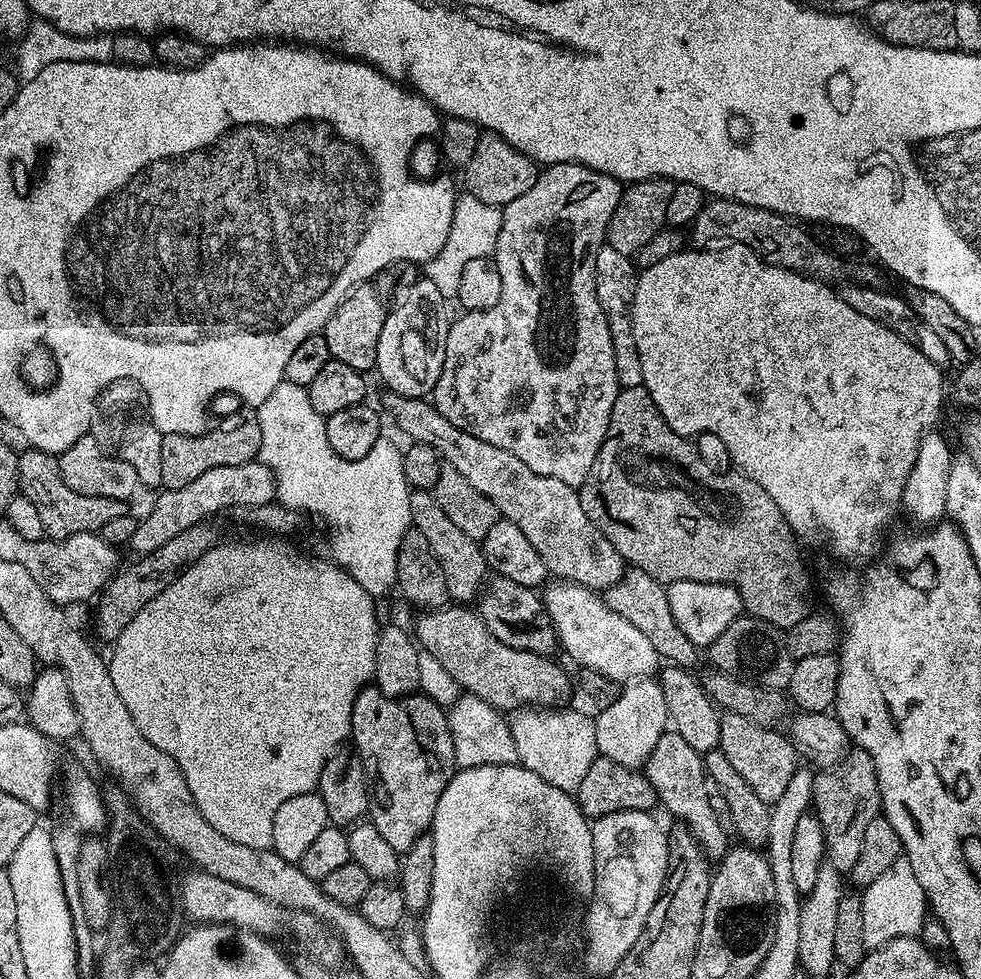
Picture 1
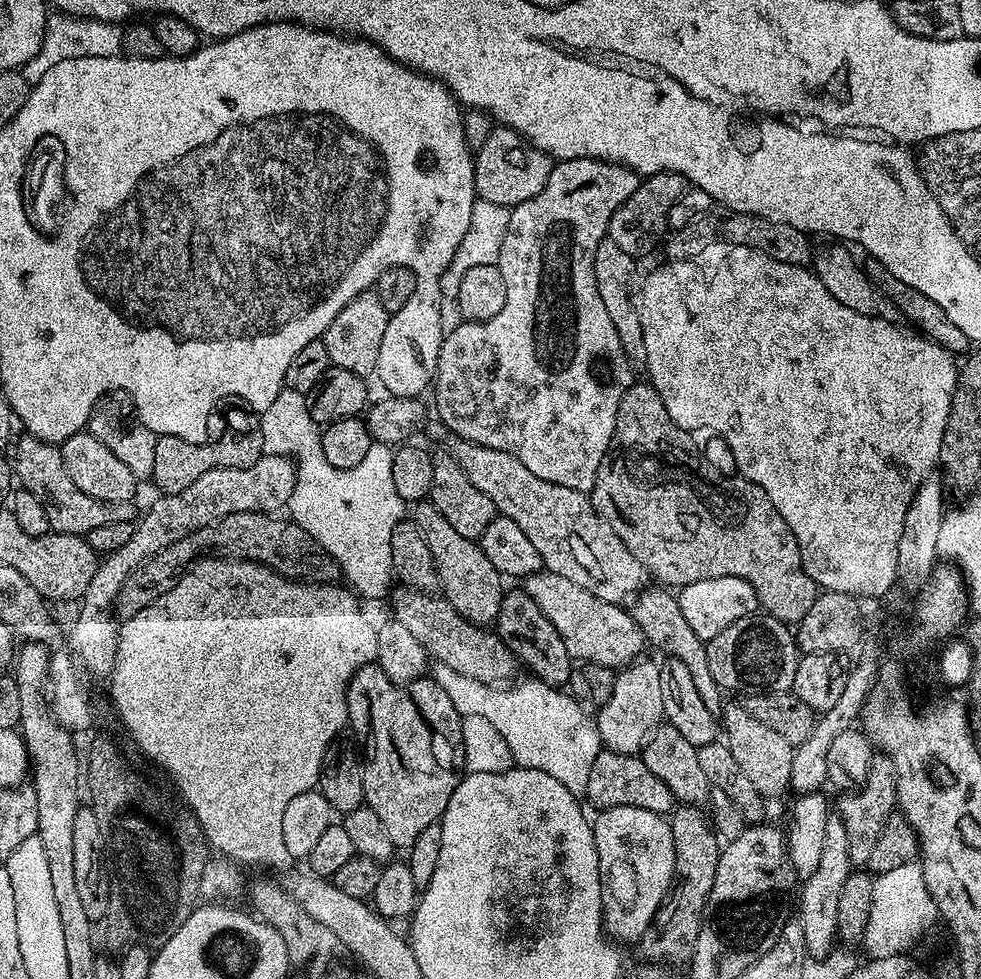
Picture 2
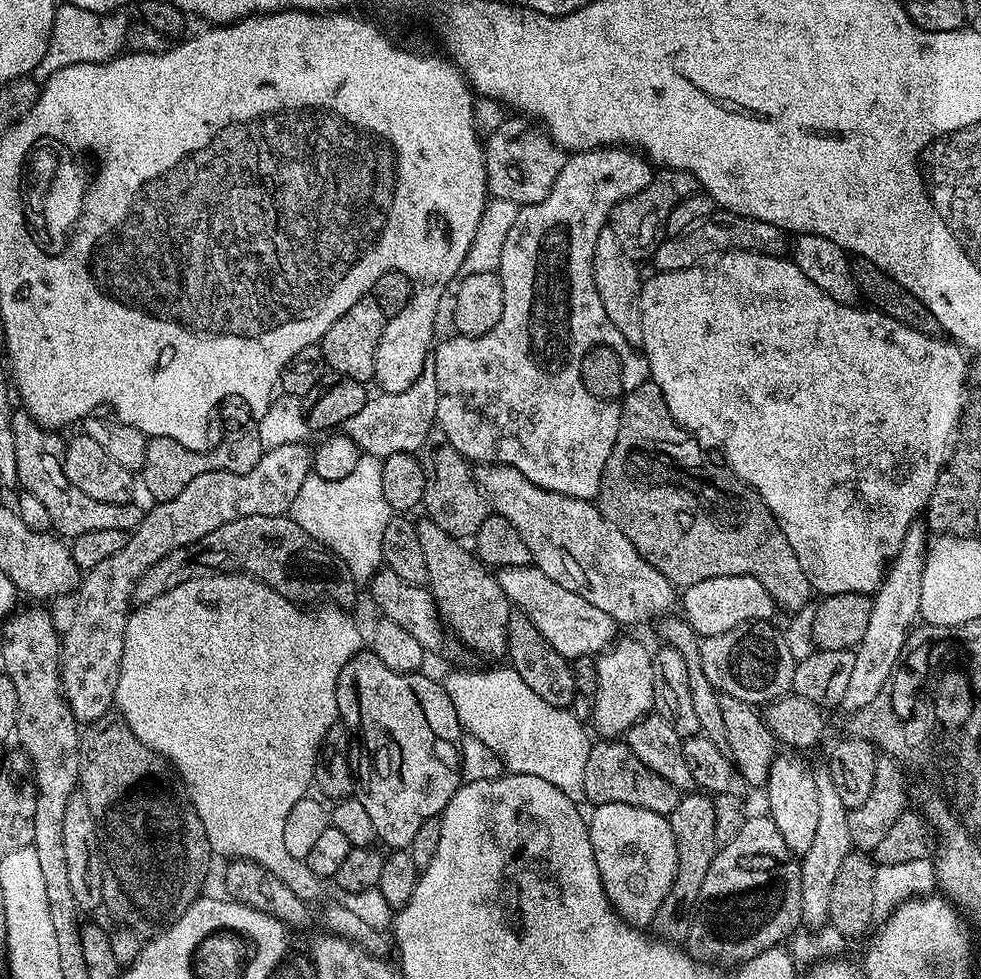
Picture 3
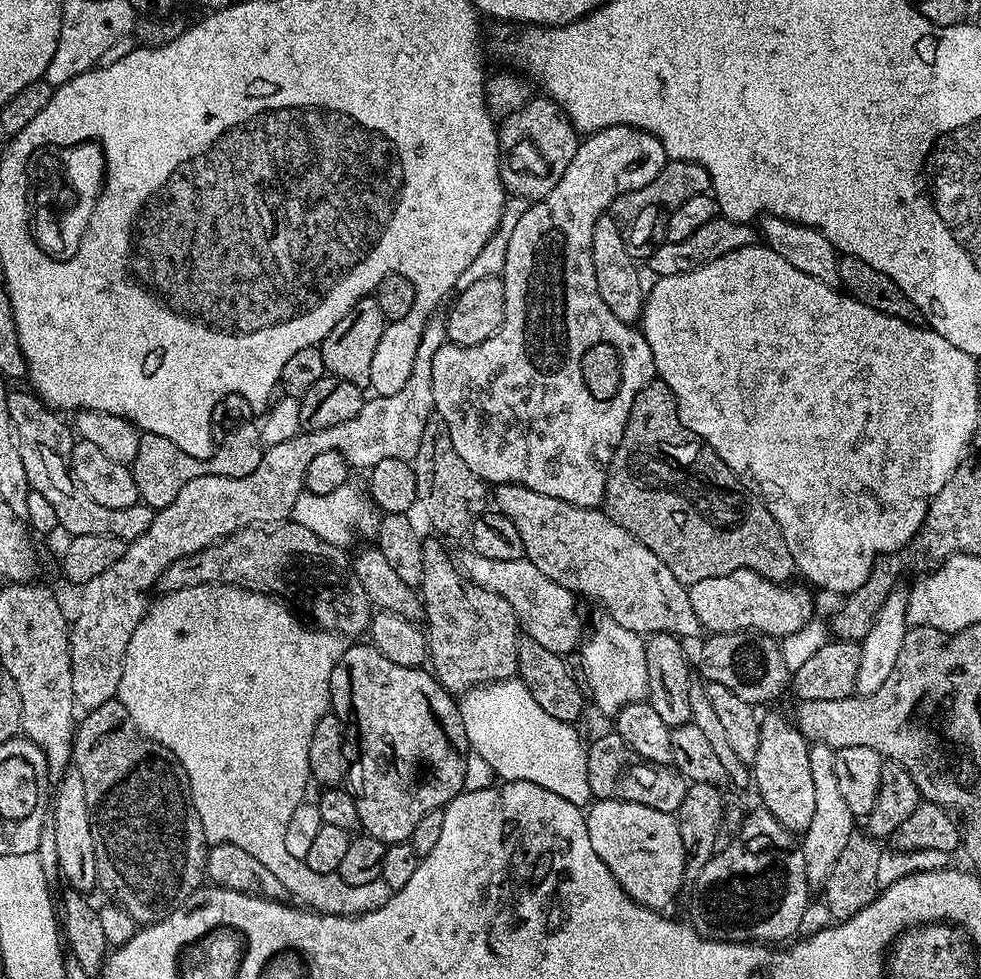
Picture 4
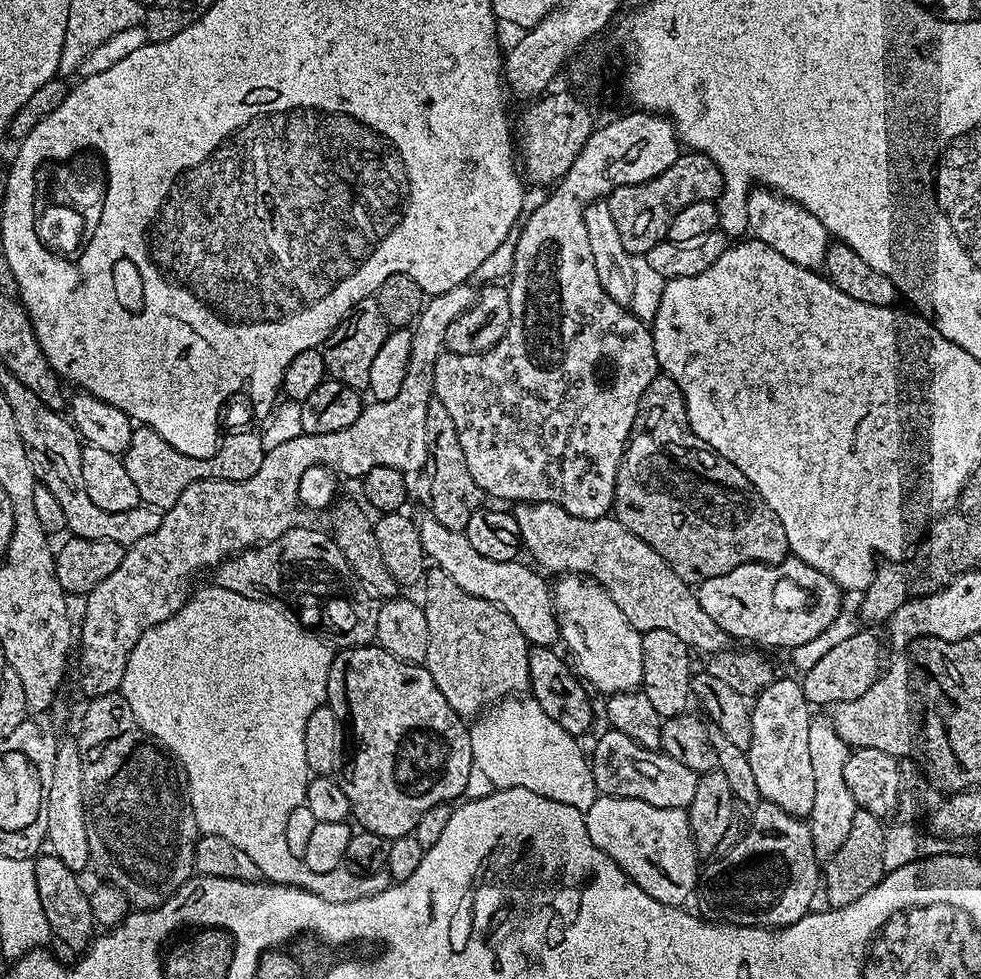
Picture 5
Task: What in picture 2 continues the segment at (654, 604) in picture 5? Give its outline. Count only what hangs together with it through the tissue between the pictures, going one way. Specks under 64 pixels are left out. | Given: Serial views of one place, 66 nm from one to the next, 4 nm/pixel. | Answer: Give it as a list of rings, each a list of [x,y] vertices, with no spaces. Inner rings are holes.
[[[453,437],[451,442],[448,450],[462,466],[467,478],[490,498],[499,515],[513,520],[526,534],[526,538],[530,538],[530,543],[538,549],[547,571],[561,575],[574,586],[600,598],[602,602],[623,605],[644,591],[650,580],[647,570],[642,566],[642,562],[638,562],[638,558],[634,558],[634,554],[630,554],[630,550],[626,550],[626,546],[622,546],[622,538],[618,538],[618,534],[614,534],[614,530],[610,530],[610,526],[606,526],[600,519],[599,514],[593,510],[587,493],[538,478],[537,475],[531,474],[518,458],[506,454],[505,451],[478,446],[460,437]]]

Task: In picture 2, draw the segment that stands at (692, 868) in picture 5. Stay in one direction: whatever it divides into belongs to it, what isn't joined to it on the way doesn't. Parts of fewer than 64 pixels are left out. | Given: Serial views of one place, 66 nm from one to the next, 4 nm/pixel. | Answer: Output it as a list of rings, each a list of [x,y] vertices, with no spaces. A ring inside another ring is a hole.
[[[638,806],[606,808],[592,824],[594,842],[598,850],[600,867],[600,906],[604,910],[604,931],[613,941],[639,941],[652,924],[654,914],[672,887],[674,874],[674,838],[670,834],[668,820],[661,813],[642,810]]]

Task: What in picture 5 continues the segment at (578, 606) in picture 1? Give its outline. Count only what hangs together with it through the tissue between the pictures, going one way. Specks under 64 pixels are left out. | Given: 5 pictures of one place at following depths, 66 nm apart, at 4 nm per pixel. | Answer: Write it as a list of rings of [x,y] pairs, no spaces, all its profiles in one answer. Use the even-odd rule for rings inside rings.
[[[426,516],[420,520],[417,528],[419,540],[422,542],[425,557],[433,562],[435,567],[442,569],[453,578],[458,586],[468,594],[478,598],[486,598],[500,608],[506,610],[518,625],[518,630],[527,638],[533,647],[551,647],[559,639],[559,624],[551,605],[551,587],[537,569],[522,564],[520,560],[510,562],[491,561],[483,558],[478,550],[469,545],[469,539],[463,534],[449,530],[436,519]]]

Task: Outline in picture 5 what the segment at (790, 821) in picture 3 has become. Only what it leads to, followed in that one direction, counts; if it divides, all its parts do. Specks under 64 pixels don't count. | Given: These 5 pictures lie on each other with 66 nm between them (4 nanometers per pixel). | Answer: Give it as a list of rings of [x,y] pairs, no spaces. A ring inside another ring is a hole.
[[[773,679],[751,701],[747,754],[761,800],[774,802],[786,814],[807,818],[814,810],[814,770],[810,763],[810,726],[814,719],[800,680]]]

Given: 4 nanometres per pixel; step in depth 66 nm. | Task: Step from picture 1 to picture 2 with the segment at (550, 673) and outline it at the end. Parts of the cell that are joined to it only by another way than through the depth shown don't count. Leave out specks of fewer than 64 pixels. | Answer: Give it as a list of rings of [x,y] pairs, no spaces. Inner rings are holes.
[[[396,586],[391,589],[391,600],[391,615],[398,622],[402,622],[402,626],[406,626],[406,630],[410,630],[410,634],[414,634],[418,642],[422,642],[422,646],[435,663],[450,666],[450,669],[456,670],[458,674],[486,684],[503,681],[503,676],[510,675],[512,667],[517,667],[516,657],[495,631],[464,620],[443,595]]]

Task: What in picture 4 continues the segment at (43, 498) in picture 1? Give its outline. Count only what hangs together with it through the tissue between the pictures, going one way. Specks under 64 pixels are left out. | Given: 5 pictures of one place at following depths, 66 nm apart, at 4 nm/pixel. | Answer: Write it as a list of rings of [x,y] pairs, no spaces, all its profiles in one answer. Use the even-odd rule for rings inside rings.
[[[9,391],[10,418],[18,434],[18,454],[22,454],[22,462],[26,469],[26,478],[31,491],[42,494],[54,506],[58,514],[58,522],[69,537],[82,534],[102,534],[122,538],[125,542],[137,540],[146,530],[150,530],[154,510],[149,504],[139,503],[126,506],[126,510],[110,510],[110,506],[98,506],[90,494],[86,494],[72,477],[70,458],[74,443],[74,432],[63,420],[63,415],[49,408],[35,391]]]

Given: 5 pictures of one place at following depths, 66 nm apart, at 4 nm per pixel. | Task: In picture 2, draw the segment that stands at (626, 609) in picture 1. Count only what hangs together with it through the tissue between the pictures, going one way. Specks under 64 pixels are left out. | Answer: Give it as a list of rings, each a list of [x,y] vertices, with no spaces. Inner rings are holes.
[[[664,586],[645,587],[644,591],[631,601],[630,613],[633,622],[649,645],[652,643],[658,651],[665,652],[663,654],[665,657],[678,662],[686,662],[686,666],[690,666],[694,687],[698,690],[702,702],[705,703],[706,710],[713,714],[719,713],[722,708],[722,703],[720,704],[722,690],[718,682],[714,682],[714,676],[710,674],[710,666],[706,663],[706,643],[698,638],[698,634],[694,634],[694,630],[690,630],[678,606],[676,596],[668,592],[671,591]]]

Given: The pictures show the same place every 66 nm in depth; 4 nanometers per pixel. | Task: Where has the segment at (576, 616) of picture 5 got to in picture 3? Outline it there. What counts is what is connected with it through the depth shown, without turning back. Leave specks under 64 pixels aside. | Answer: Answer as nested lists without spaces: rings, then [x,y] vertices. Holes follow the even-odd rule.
[[[617,639],[595,657],[597,690],[592,704],[592,724],[604,738],[620,738],[630,726],[653,711],[652,699],[658,693],[654,656],[636,640]]]

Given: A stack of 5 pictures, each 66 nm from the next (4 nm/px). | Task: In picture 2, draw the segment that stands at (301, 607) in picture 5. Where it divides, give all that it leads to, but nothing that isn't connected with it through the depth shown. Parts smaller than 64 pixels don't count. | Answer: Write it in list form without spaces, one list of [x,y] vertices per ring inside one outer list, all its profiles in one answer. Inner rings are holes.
[[[239,512],[226,514],[226,518],[218,518],[190,534],[186,538],[178,538],[178,542],[170,542],[166,550],[158,550],[146,562],[139,564],[126,578],[122,590],[116,596],[114,609],[117,617],[127,618],[138,614],[138,610],[146,610],[154,598],[162,598],[174,582],[184,575],[197,560],[215,558],[217,560],[252,560],[255,564],[265,564],[278,575],[288,580],[311,582],[313,584],[331,584],[341,579],[340,568],[333,556],[328,555],[317,544],[316,539],[302,526],[298,526],[291,518],[279,520],[281,517],[266,512]]]

